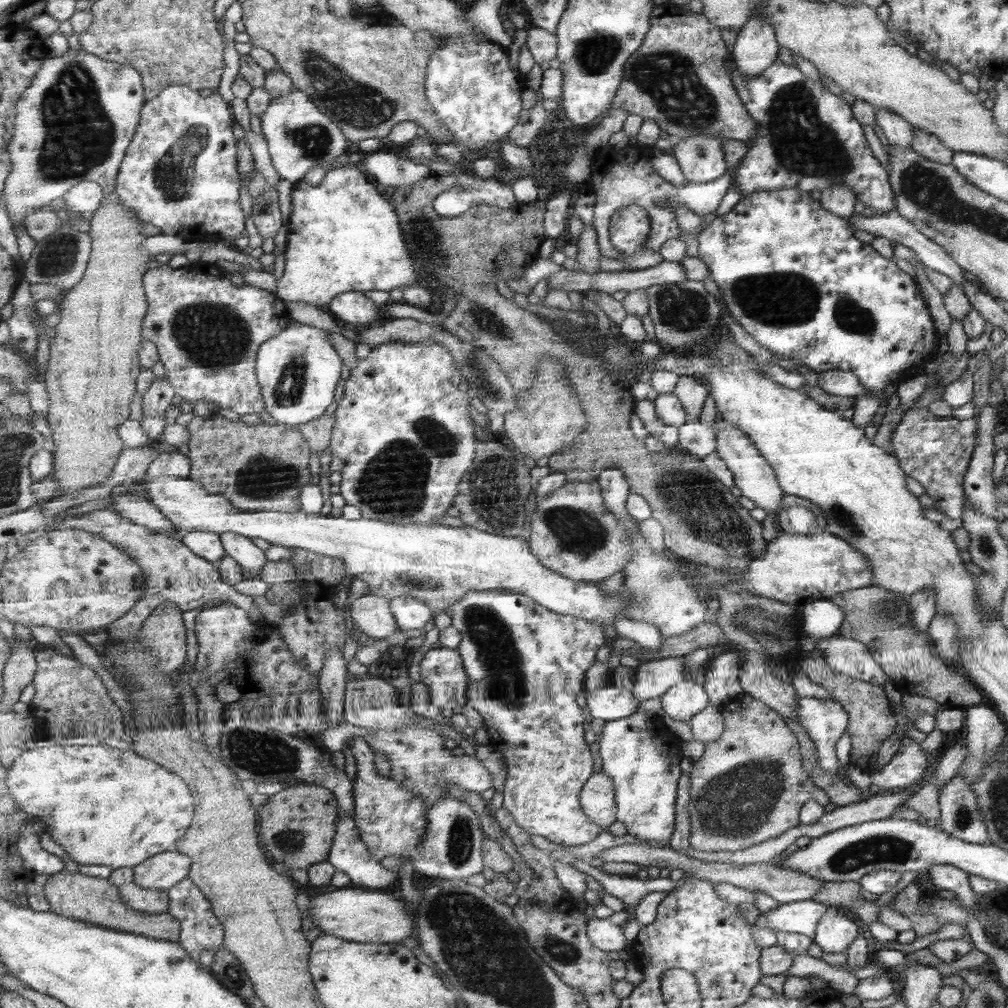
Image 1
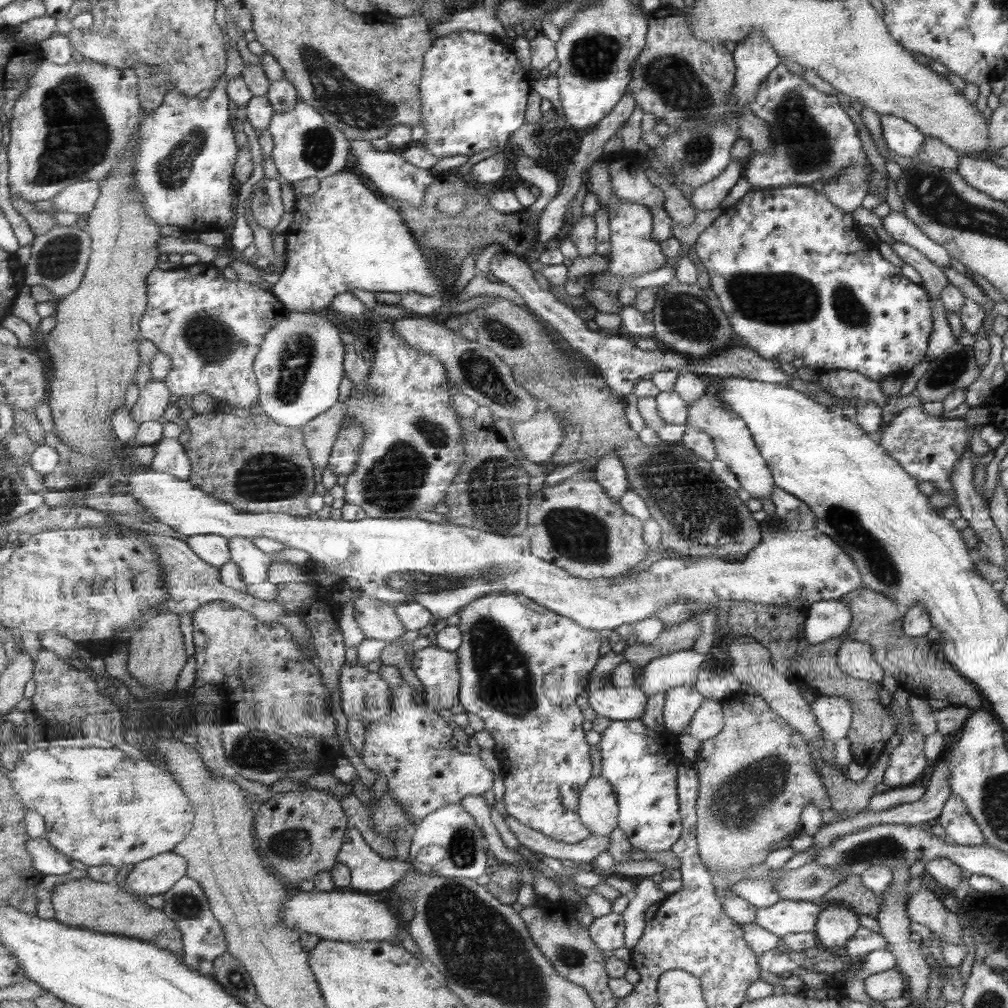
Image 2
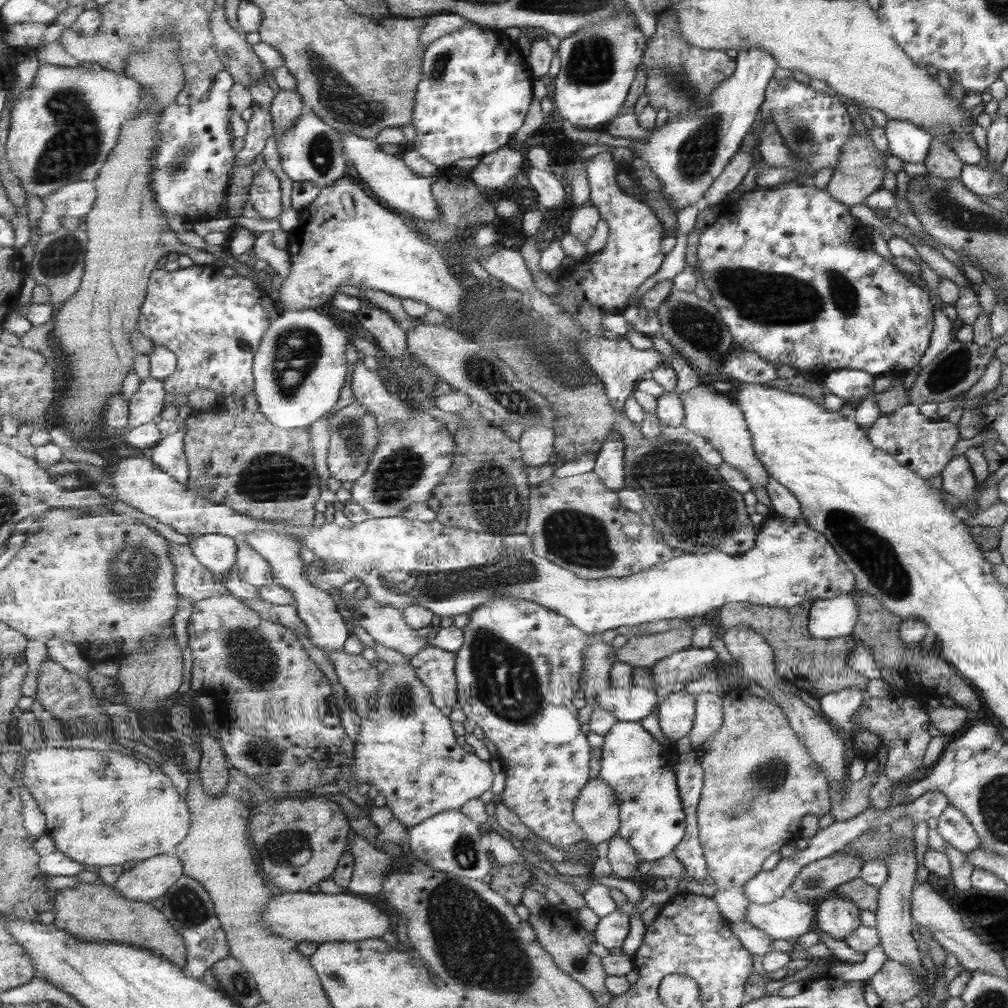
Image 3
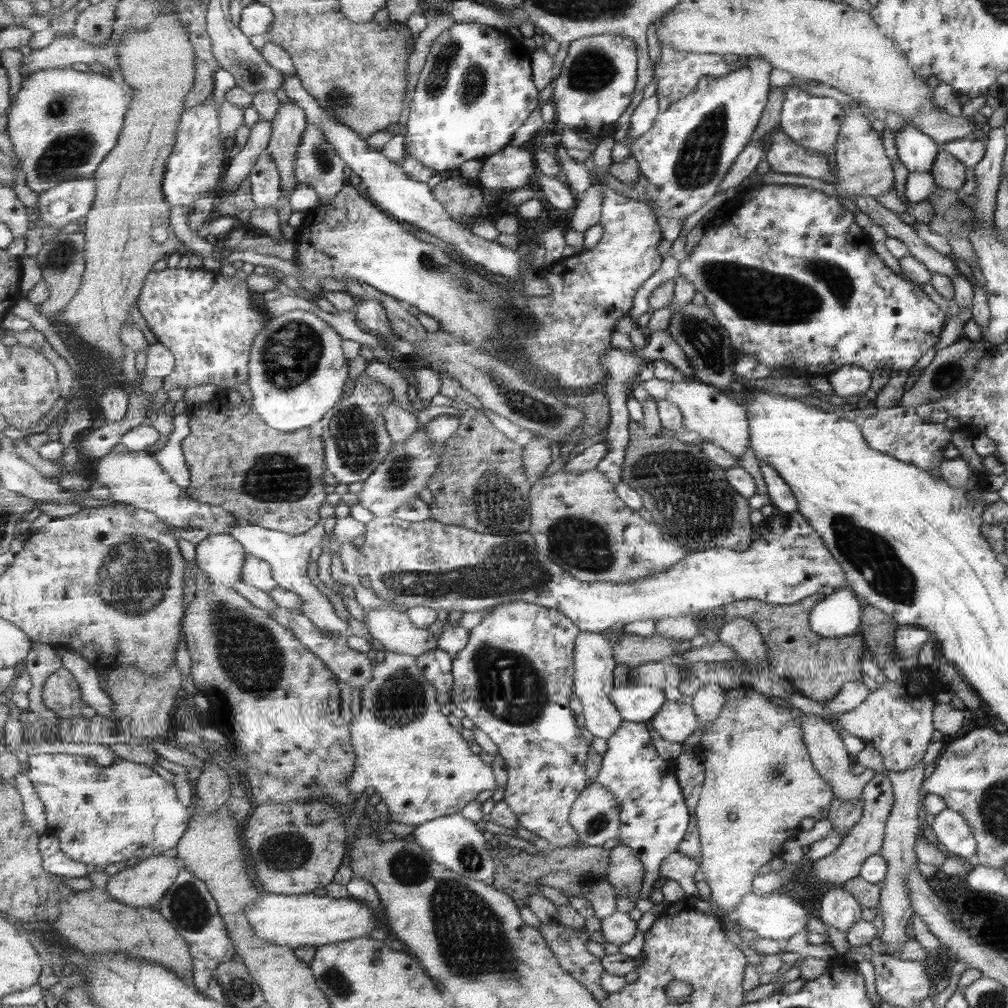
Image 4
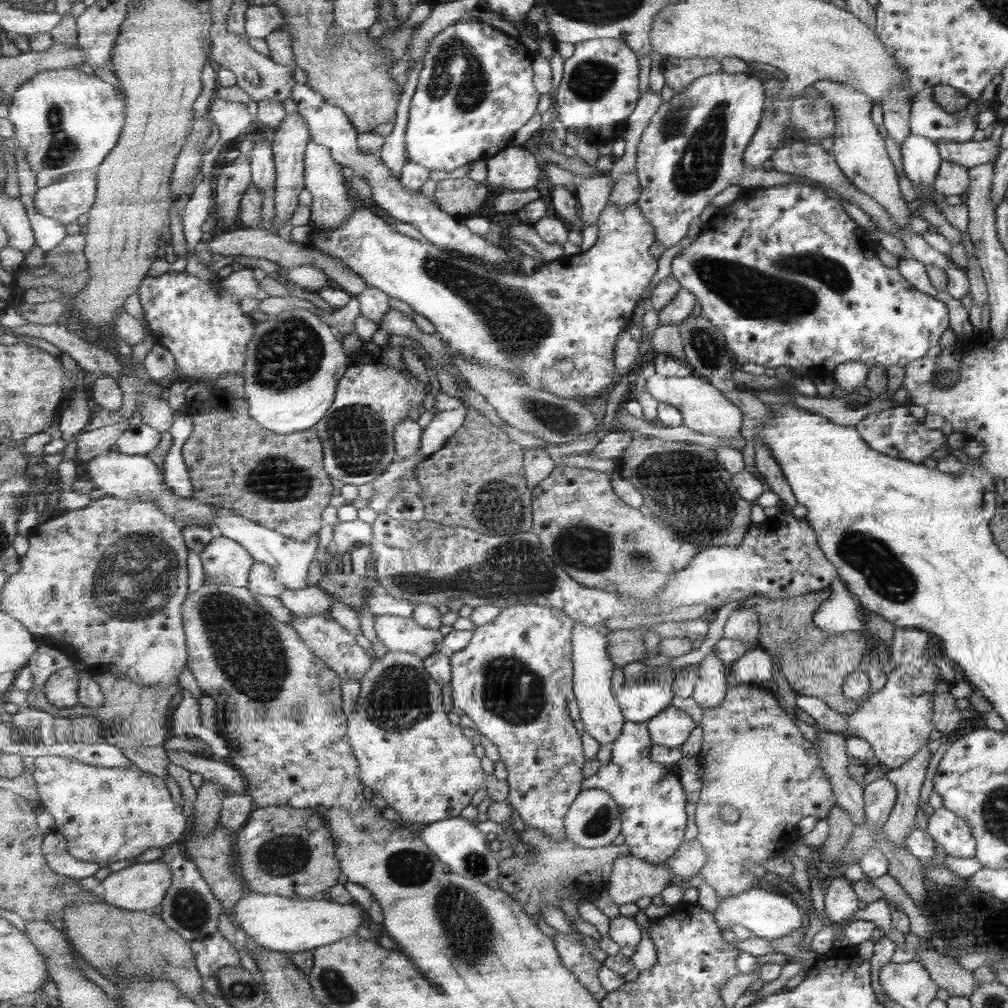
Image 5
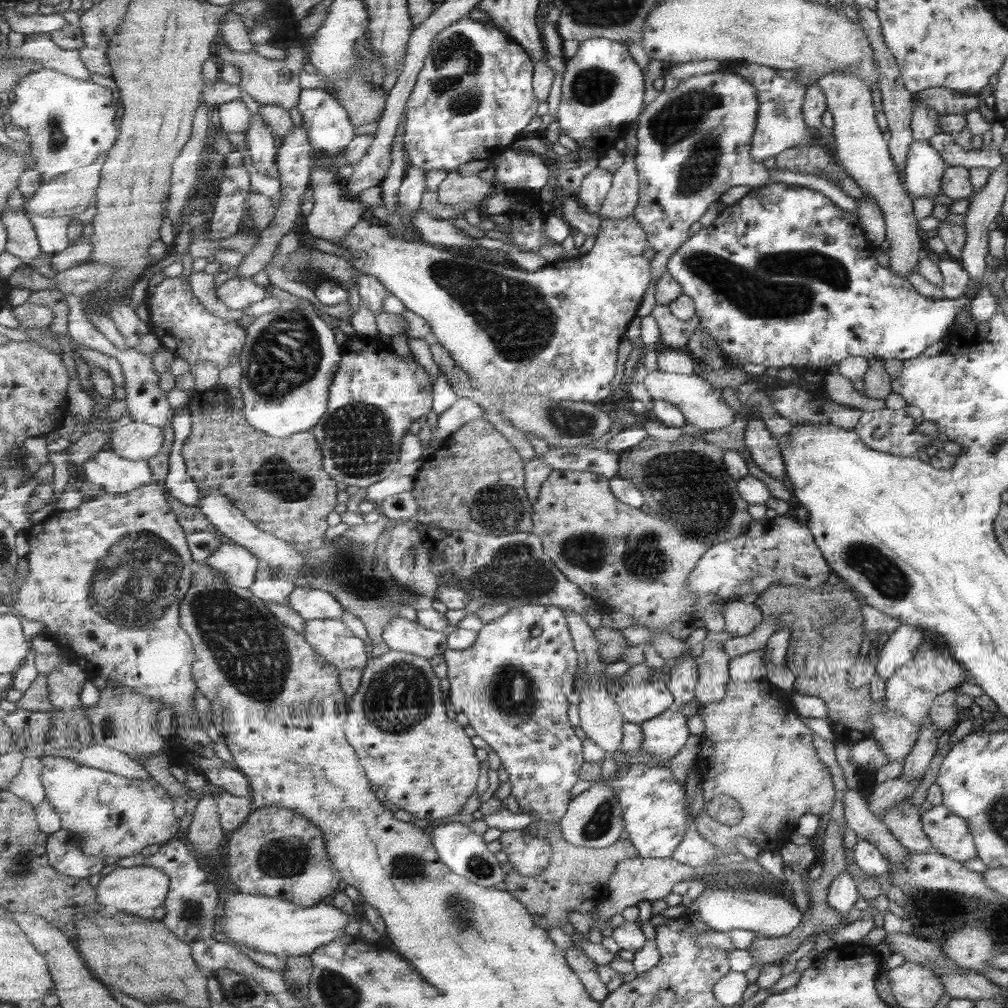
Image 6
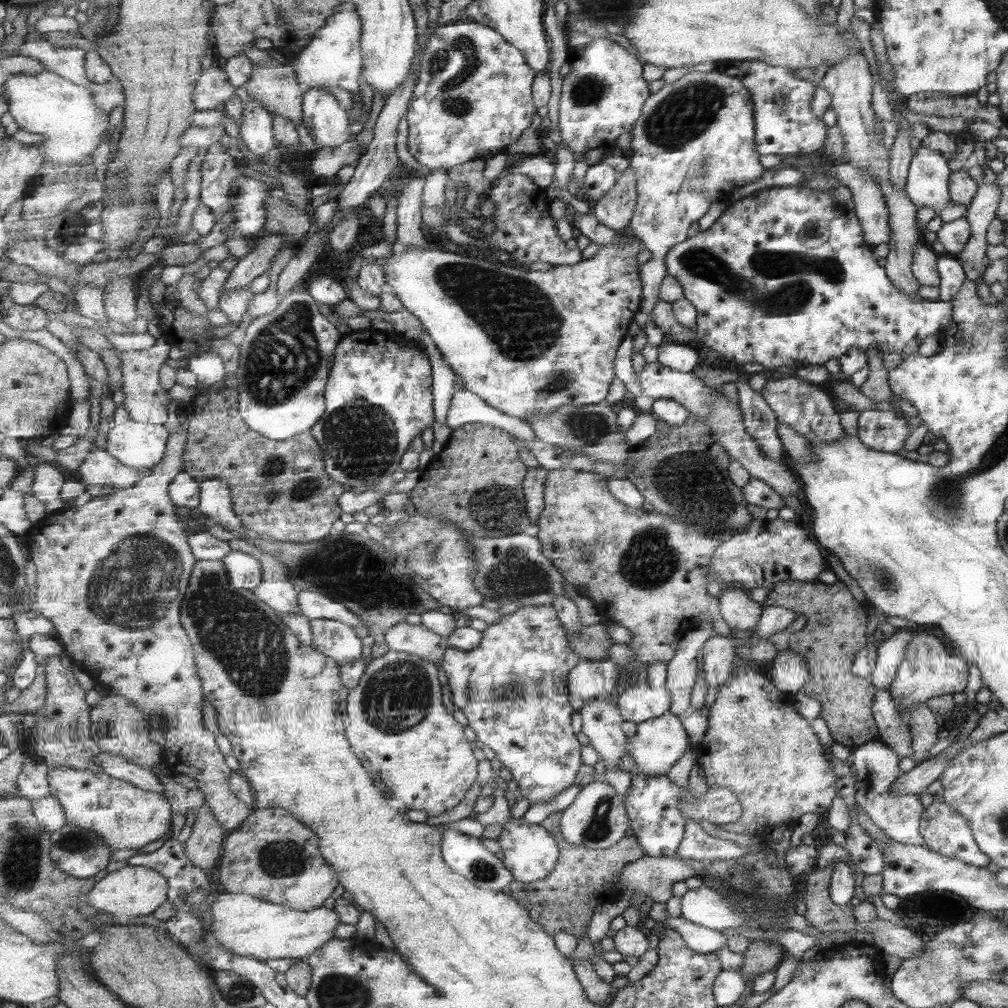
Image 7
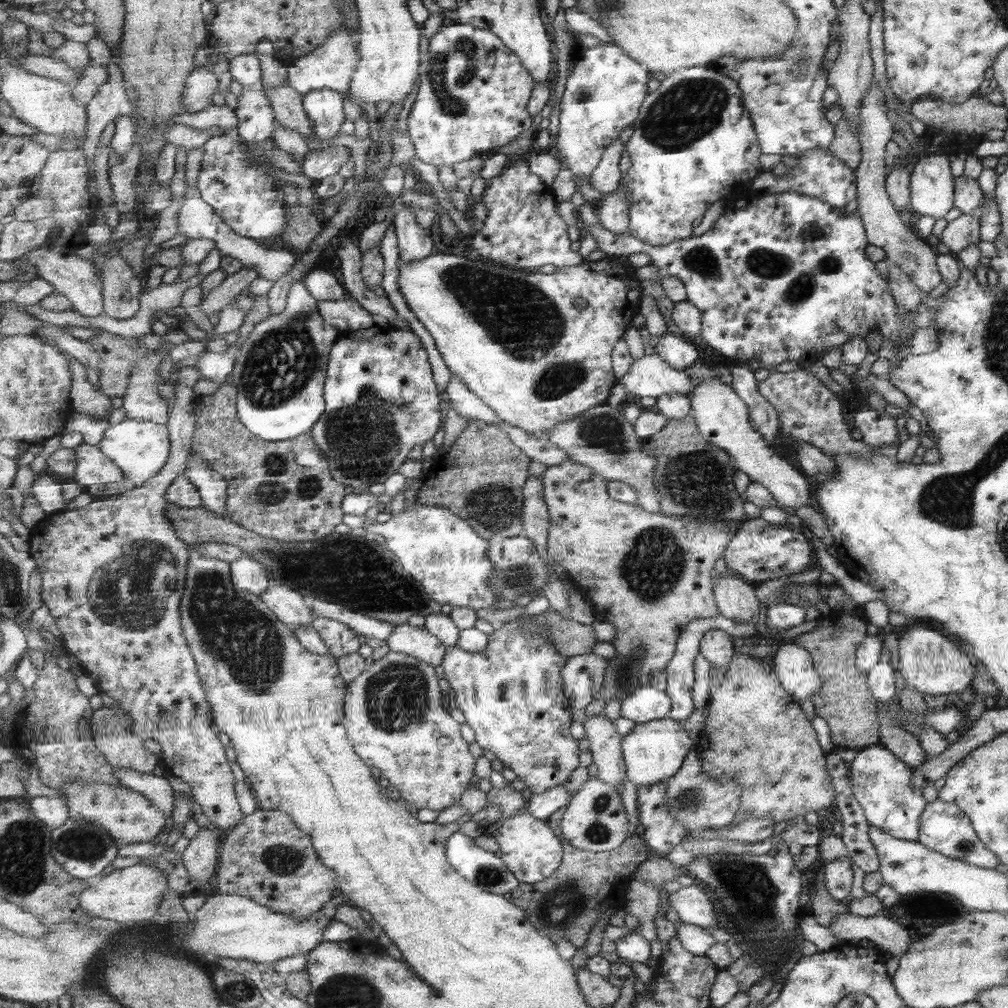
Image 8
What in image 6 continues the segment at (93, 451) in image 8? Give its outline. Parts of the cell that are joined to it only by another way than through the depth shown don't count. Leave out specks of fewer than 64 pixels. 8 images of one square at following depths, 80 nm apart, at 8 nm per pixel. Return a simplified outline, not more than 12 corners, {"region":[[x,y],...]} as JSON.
{"region":[[113,450],[82,467],[87,481],[127,494],[153,480],[147,462]]}

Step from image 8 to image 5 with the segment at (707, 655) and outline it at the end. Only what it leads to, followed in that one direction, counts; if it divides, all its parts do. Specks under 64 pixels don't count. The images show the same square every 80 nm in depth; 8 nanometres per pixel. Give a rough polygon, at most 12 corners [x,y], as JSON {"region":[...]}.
{"region":[[709,653],[692,690],[700,709],[719,706],[728,686],[722,662]]}

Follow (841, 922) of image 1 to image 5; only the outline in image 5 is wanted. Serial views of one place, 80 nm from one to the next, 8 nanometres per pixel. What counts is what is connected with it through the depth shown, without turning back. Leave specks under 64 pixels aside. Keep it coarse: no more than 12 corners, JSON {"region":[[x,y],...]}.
{"region":[[835,877],[825,884],[824,914],[847,922],[859,908],[856,887]]}

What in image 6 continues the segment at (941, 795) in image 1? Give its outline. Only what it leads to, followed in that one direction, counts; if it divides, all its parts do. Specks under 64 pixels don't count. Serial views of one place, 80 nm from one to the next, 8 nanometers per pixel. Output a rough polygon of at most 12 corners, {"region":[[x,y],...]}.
{"region":[[942,804],[920,818],[931,850],[957,863],[978,854],[966,820]]}

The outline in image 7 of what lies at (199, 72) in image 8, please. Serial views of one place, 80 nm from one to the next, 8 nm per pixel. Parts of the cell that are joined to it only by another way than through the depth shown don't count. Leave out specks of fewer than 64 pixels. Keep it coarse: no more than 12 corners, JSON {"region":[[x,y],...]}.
{"region":[[211,67],[197,81],[195,104],[211,110],[233,100],[237,87]]}

